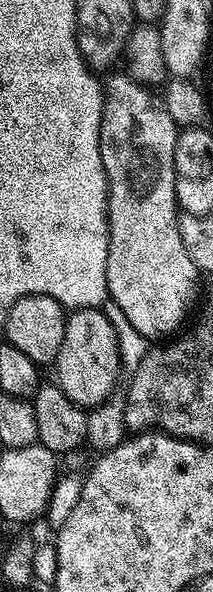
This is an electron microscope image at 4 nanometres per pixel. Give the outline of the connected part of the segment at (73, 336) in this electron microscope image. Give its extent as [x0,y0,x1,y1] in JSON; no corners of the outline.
[54,309,122,411]

